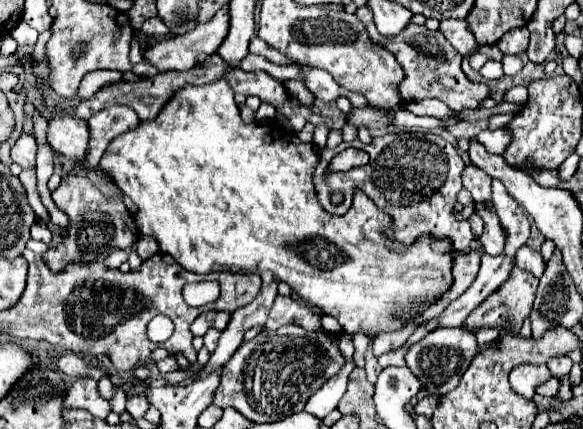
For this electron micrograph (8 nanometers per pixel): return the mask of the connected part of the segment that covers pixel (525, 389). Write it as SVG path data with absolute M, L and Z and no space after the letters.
M538 364L538 366L516 366L512 372L510 372L510 384L512 388L526 396L526 398L532 398L534 396L534 388L538 384L544 384L546 380L550 380L552 374L548 370L546 364Z

